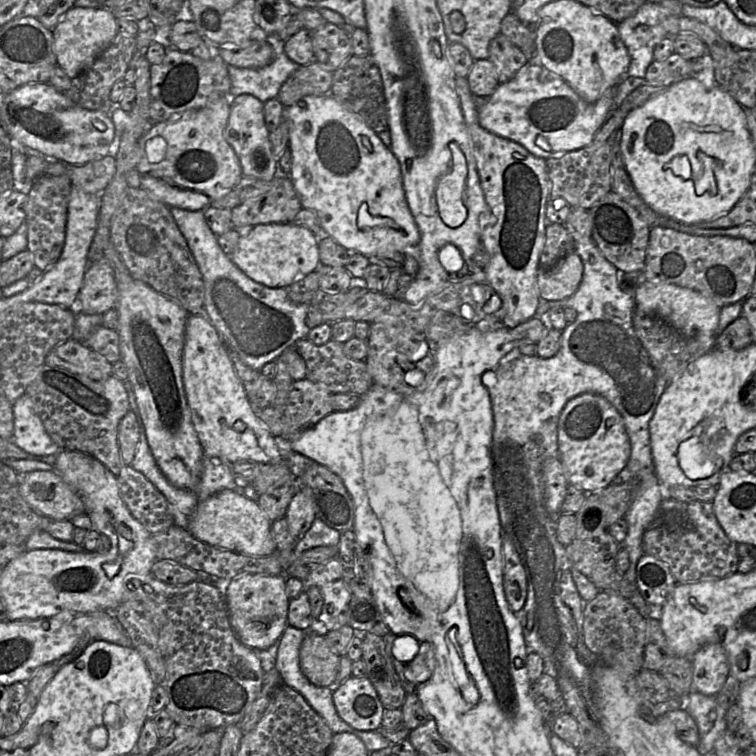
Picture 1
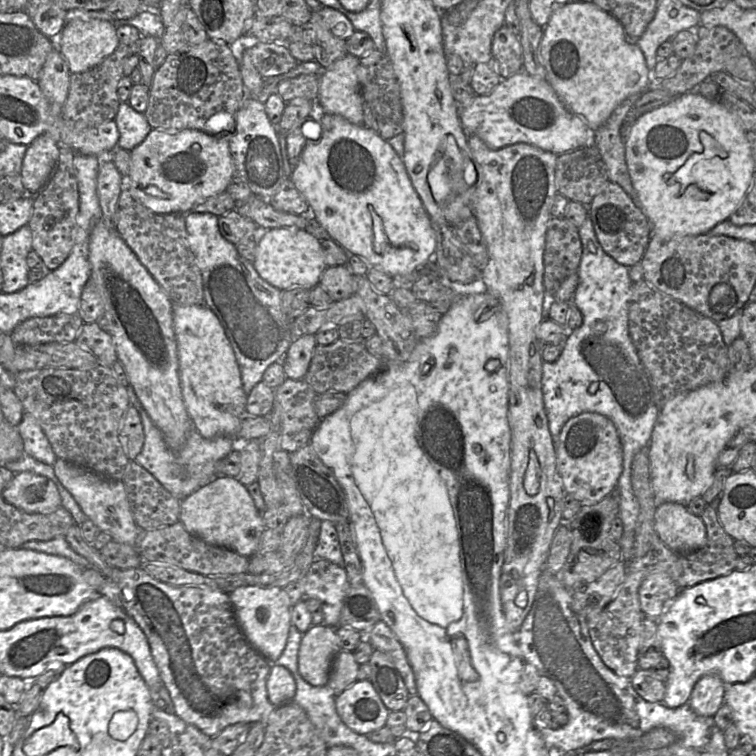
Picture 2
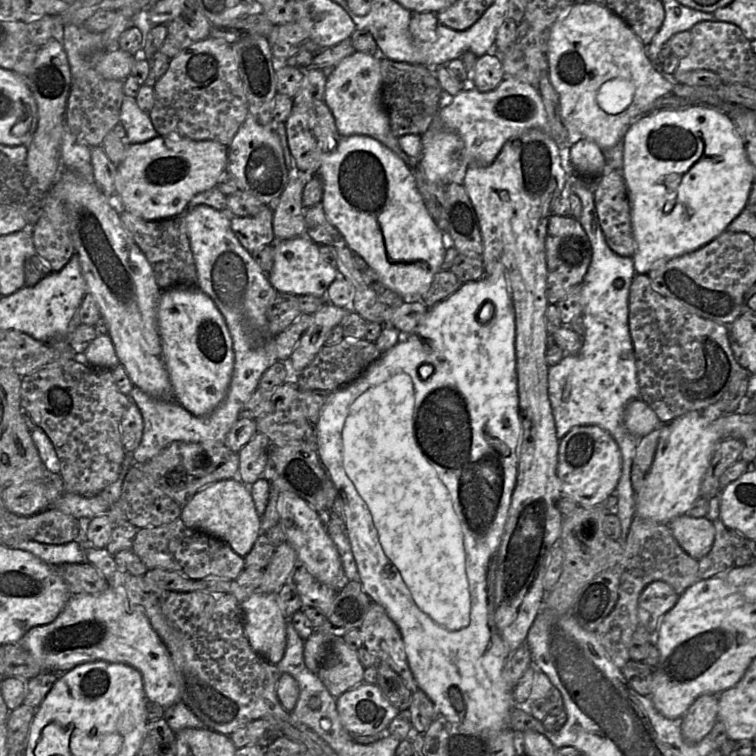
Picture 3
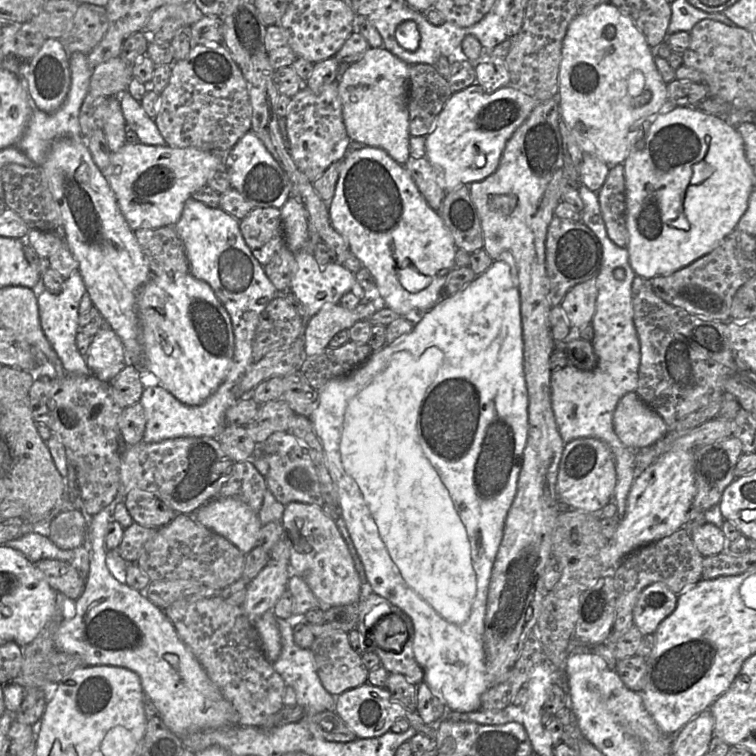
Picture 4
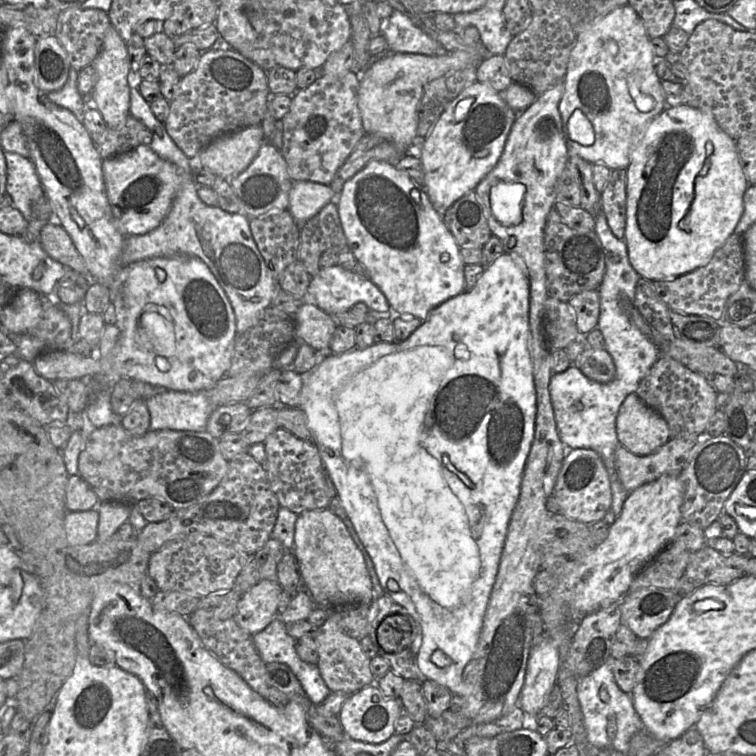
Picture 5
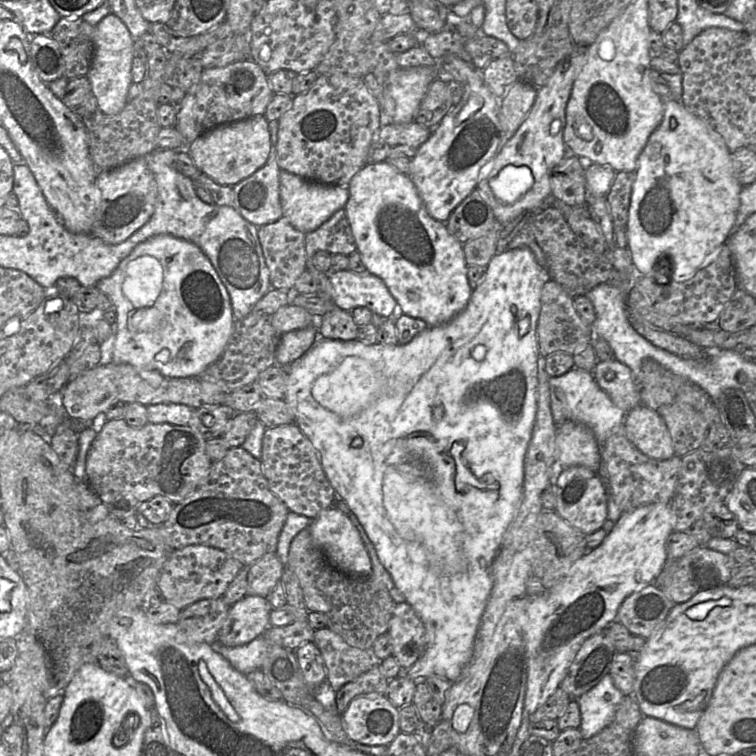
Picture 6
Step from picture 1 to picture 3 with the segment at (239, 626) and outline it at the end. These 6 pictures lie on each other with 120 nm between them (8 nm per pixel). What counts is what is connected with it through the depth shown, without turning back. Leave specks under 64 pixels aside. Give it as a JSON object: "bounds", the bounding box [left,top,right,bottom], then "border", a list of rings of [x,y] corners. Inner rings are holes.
{"bounds":[240,591,289,665],"border":[[[256,591],[240,607],[245,635],[251,648],[277,665],[285,652],[286,623],[289,620],[282,613],[277,594]]]}

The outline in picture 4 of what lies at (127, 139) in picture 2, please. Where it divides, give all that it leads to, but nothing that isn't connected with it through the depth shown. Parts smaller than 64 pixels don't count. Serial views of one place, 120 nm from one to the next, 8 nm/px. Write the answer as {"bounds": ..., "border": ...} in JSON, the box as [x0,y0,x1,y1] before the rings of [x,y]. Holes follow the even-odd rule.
{"bounds":[120,90,166,146],"border":[[[127,90],[120,94],[120,105],[127,127],[137,134],[141,143],[153,146],[166,145],[155,121]]]}

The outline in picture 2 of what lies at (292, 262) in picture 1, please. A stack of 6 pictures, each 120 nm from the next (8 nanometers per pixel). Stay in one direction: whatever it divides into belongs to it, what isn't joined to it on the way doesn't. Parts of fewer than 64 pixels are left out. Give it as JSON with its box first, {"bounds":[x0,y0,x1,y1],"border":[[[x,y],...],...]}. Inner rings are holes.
{"bounds":[252,228,327,290],"border":[[[296,228],[267,229],[257,242],[252,264],[265,281],[280,290],[293,287],[312,289],[319,284],[327,268],[320,241],[306,230]]]}

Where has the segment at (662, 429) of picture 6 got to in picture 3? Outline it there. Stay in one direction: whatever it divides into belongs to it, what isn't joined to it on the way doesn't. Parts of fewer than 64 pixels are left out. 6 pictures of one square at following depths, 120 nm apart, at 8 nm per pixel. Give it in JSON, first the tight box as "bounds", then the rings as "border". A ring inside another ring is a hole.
{"bounds":[624,399,662,438],"border":[[[642,399],[631,400],[624,410],[624,425],[633,435],[642,438],[655,429],[661,429],[662,423],[656,413]]]}

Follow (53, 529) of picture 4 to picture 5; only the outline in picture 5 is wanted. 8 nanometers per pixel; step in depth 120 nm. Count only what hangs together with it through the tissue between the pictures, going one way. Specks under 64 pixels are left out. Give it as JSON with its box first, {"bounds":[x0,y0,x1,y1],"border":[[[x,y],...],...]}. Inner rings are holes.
{"bounds":[64,509,99,546],"border":[[[96,509],[68,511],[64,520],[67,541],[72,546],[88,545],[97,540],[99,513]]]}

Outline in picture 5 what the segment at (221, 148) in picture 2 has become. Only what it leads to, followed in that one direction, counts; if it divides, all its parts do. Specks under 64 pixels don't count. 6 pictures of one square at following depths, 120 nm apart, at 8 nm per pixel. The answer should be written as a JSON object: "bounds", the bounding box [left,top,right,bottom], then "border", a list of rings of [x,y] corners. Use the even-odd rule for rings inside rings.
{"bounds":[102,144,179,237],"border":[[[141,144],[128,152],[104,159],[102,172],[114,223],[125,237],[146,234],[162,223],[179,186],[179,175],[172,163],[159,157],[150,146]]]}

